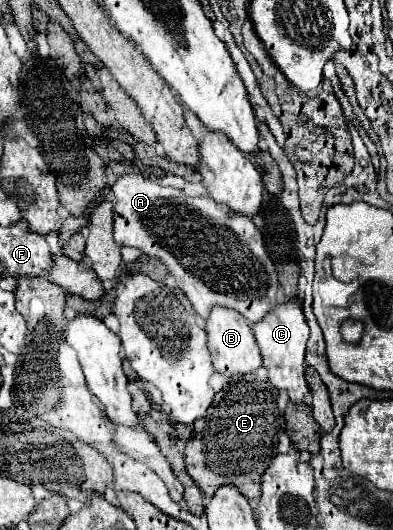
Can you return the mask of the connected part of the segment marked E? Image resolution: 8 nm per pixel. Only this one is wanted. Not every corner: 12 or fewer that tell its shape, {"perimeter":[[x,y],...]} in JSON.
{"perimeter":[[230,383],[194,423],[186,471],[206,497],[260,497],[284,417],[274,387]]}

